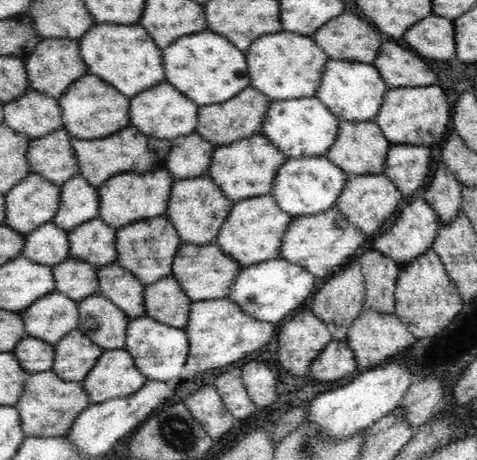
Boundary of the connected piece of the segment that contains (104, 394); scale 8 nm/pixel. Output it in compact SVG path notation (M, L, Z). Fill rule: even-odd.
M122 348L102 351L80 383L90 402L101 403L113 398L126 398L138 392L146 381L132 355Z

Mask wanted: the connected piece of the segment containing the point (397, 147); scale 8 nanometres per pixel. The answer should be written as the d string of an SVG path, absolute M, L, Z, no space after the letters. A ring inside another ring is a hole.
M390 143L382 175L390 179L403 198L414 198L430 182L432 150L428 145Z

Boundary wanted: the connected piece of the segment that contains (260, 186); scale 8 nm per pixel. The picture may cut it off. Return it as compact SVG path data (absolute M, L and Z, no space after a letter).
M256 133L227 145L216 145L205 176L212 179L220 187L222 195L230 200L241 201L248 197L271 195L275 172L286 159L287 156L279 148L268 142L261 133Z

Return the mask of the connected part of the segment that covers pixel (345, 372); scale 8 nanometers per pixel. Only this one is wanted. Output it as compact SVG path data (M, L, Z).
M332 339L310 363L309 374L316 380L332 382L358 374L354 351L344 342Z

